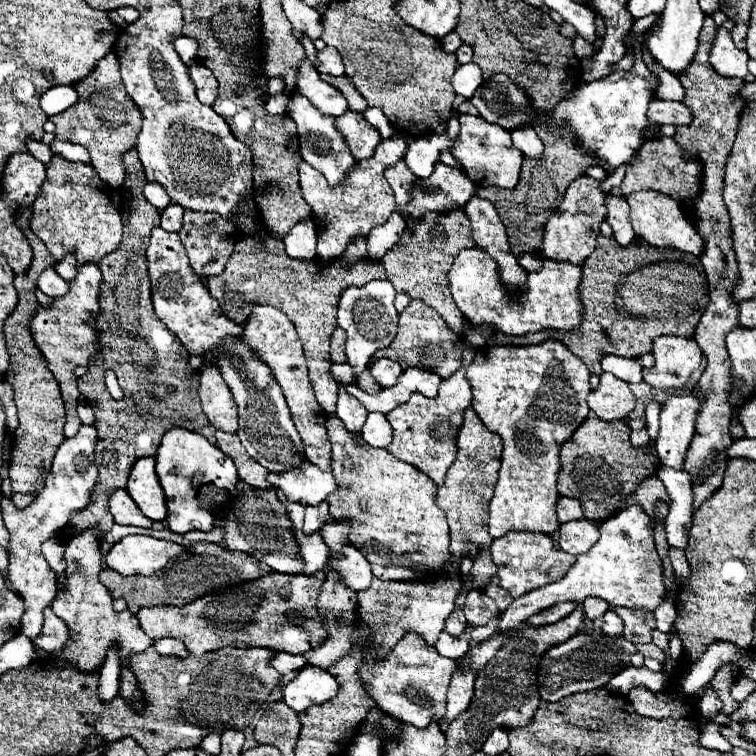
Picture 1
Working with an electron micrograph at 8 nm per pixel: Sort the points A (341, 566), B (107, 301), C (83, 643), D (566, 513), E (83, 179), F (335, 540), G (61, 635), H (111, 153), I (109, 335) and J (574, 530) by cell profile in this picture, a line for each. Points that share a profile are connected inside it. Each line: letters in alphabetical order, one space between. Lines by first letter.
A
B I
C
D
E
F
G
H
J

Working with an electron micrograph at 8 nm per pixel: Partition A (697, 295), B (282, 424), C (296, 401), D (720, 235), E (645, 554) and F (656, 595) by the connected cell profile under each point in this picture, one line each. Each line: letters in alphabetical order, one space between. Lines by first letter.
A
B
C
D
E F

